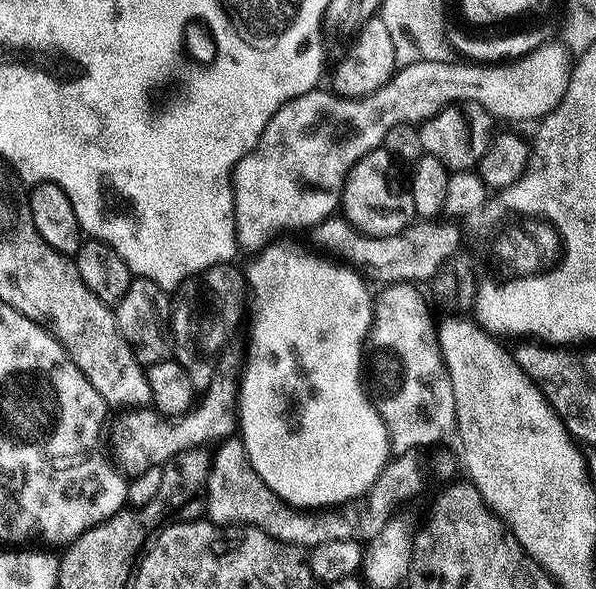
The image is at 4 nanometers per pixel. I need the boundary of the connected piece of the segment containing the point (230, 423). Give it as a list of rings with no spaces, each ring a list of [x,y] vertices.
[[[233,347],[226,348],[221,358],[217,360],[215,371],[211,375],[211,383],[209,388],[204,390],[202,399],[199,403],[194,404],[189,412],[184,413],[182,417],[174,417],[172,419],[160,414],[152,407],[133,407],[125,413],[117,422],[111,425],[111,456],[119,466],[122,473],[130,478],[139,476],[143,471],[147,471],[151,467],[160,465],[164,467],[175,455],[187,451],[188,449],[196,449],[198,447],[208,446],[208,441],[212,443],[220,442],[222,439],[228,439],[234,436],[237,429],[237,392],[241,386],[241,370],[243,368],[243,357],[239,352],[236,353]]]

